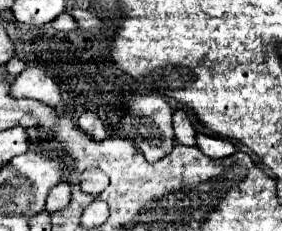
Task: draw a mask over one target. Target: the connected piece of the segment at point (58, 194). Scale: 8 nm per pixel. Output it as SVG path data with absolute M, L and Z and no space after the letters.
M61 182L57 186L53 187L46 200L46 211L49 214L57 212L57 210L63 210L71 199L71 186L66 182Z

